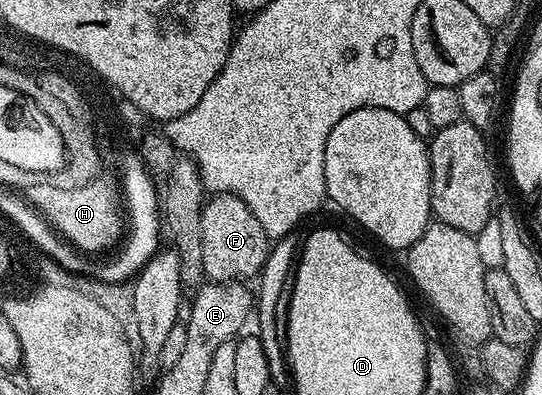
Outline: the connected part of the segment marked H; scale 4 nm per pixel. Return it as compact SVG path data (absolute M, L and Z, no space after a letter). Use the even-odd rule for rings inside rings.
M103 177L94 178L80 188L82 191L55 192L54 187L34 187L30 191L29 202L71 247L83 253L109 252L124 235L123 196L115 184L113 187Z

